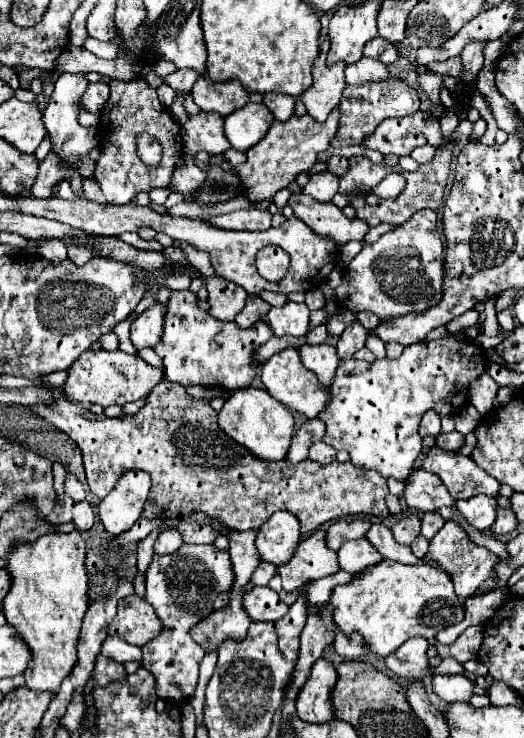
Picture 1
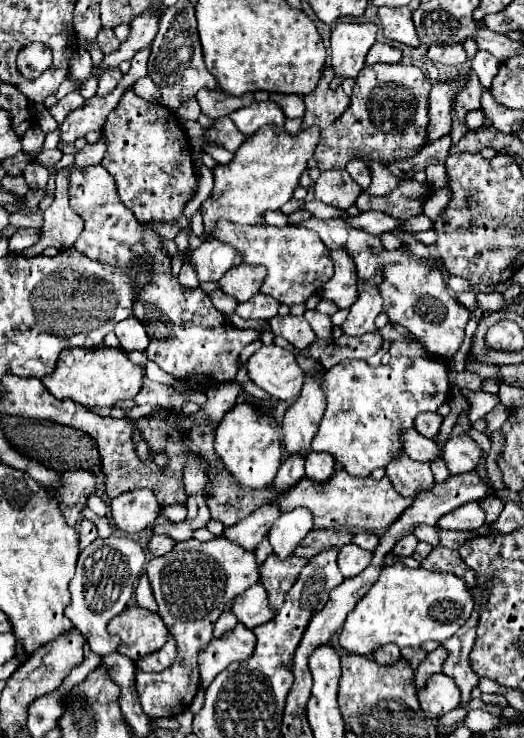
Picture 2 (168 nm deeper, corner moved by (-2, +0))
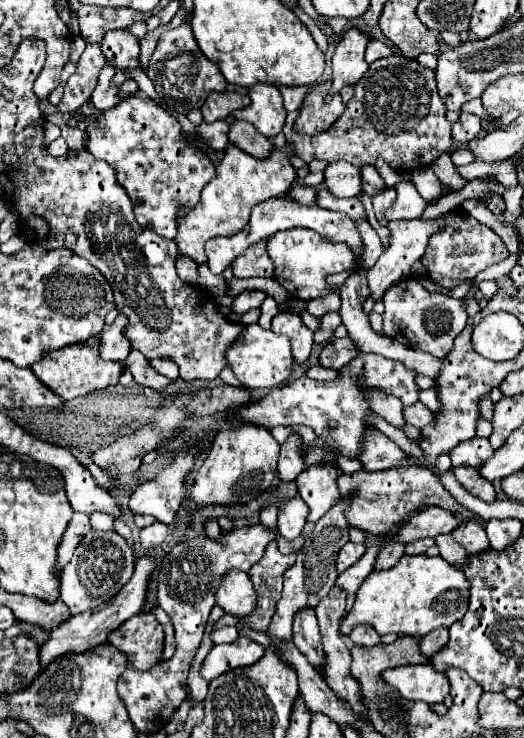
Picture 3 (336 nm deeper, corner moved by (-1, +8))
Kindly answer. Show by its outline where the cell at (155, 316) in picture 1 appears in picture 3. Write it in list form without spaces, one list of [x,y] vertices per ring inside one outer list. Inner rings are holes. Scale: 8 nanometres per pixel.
[[[119,314],[111,326],[105,326],[101,332],[101,358],[103,360],[119,360],[123,362],[131,352],[131,344],[123,336],[127,328],[127,318]]]

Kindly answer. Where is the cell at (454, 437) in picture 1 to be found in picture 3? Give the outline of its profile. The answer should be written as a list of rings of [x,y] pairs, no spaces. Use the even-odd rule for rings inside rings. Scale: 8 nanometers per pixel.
[[[471,438],[467,442],[459,442],[455,450],[451,450],[451,462],[453,466],[467,466],[467,468],[479,468],[489,456],[493,454],[493,448],[489,444],[489,438]]]

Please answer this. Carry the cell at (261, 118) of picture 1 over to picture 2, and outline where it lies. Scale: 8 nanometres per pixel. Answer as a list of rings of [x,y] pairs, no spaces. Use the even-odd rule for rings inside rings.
[[[254,102],[252,106],[244,108],[244,110],[236,110],[232,116],[232,122],[238,126],[238,130],[246,136],[252,136],[260,126],[284,126],[284,112],[282,108],[272,102]]]

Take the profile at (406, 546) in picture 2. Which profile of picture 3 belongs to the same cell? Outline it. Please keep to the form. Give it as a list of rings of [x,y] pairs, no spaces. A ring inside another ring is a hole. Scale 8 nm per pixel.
[[[389,542],[387,546],[383,546],[383,550],[379,552],[377,556],[377,562],[375,562],[375,570],[385,570],[385,568],[393,568],[399,558],[403,556],[405,552],[405,546],[399,546],[399,542]]]

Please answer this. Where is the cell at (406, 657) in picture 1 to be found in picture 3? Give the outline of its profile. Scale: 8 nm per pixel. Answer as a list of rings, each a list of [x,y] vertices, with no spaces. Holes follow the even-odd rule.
[[[357,626],[357,628],[349,634],[349,638],[351,638],[353,644],[357,644],[357,646],[367,646],[367,648],[381,644],[381,636],[379,636],[371,626]]]

